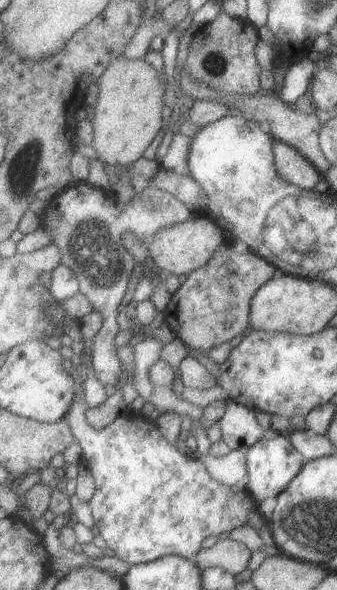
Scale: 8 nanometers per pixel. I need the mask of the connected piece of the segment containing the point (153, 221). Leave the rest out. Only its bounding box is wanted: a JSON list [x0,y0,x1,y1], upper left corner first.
[41,182,196,389]

